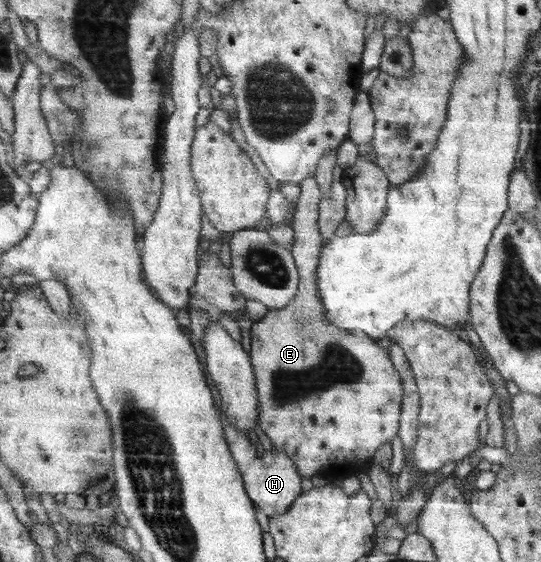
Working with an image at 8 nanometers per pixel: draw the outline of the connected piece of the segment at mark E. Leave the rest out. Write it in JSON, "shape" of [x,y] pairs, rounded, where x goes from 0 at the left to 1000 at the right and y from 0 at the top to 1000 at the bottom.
{"shape":[[[580,313],[555,331],[556,347],[538,397],[545,409],[538,447],[553,479],[553,521],[527,550],[497,550],[484,569],[464,582],[462,633],[481,715],[479,770],[499,779],[510,802],[525,804],[543,819],[560,851],[597,843],[632,849],[682,831],[702,797],[738,772],[747,683],[719,623],[702,619],[695,605],[671,589],[628,587],[606,573],[586,507],[586,477],[599,436],[590,404],[590,363],[599,345]]]}

